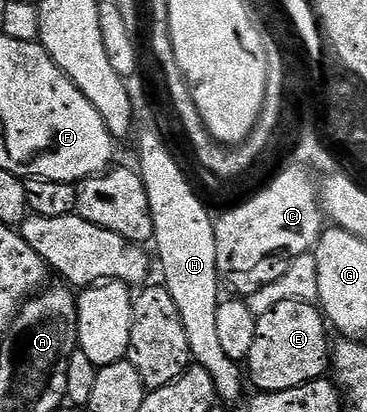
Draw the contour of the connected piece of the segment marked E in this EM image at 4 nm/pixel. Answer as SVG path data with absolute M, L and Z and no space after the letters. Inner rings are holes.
M284 300L277 308L258 315L255 319L257 332L253 336L253 348L245 363L249 382L259 392L281 392L309 384L309 380L324 377L329 370L328 323L325 315L314 302Z

